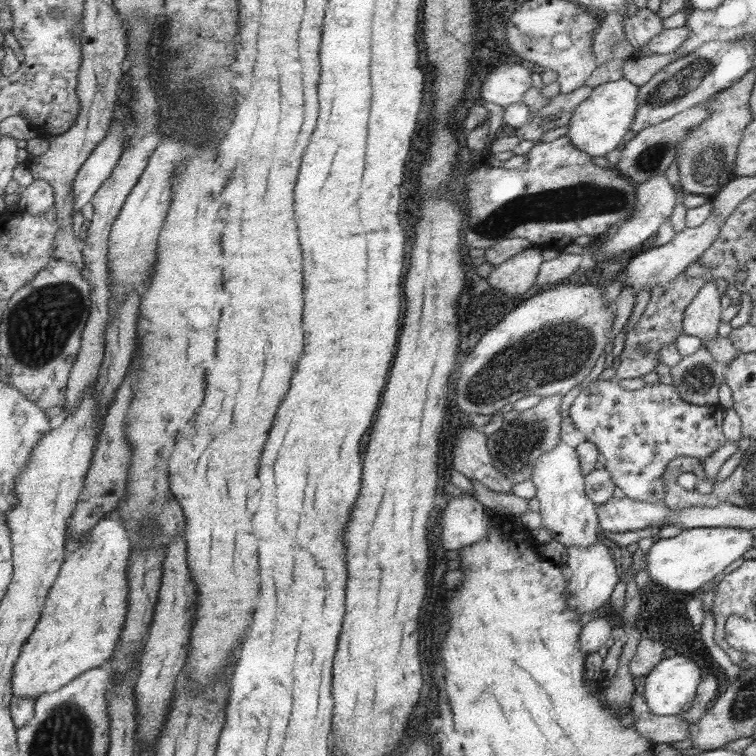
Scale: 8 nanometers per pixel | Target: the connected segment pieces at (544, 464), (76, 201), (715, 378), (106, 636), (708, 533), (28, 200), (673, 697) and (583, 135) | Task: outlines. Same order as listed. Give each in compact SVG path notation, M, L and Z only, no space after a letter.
M562 441L538 458L531 478L536 487L536 500L540 503L541 526L565 548L590 548L598 540L598 530L602 529L597 504L585 493L585 474L581 471L580 463L577 448L568 447Z
M113 121L111 131L99 142L77 172L72 183L74 213L91 202L96 191L117 165L127 135L125 126L121 121Z
M704 346L694 356L684 356L676 366L670 367L672 385L676 388L680 399L700 406L719 404L718 391L725 381L725 374L726 366L716 362Z
M117 509L101 518L88 531L88 536L87 541L83 542L74 554L67 555L61 566L62 578L57 578L58 586L54 586L54 590L49 590L50 602L45 602L46 610L42 609L42 622L37 622L38 630L33 630L34 638L30 638L30 642L25 642L26 650L21 650L21 656L14 666L13 696L39 697L56 692L86 671L107 666L110 657L117 650L128 610L126 567L132 553L132 541L129 538L128 527L117 513Z
M691 528L674 538L654 541L643 558L645 571L654 584L675 594L697 594L715 577L723 576L724 568L742 558L750 550L754 538L750 528Z
M34 179L30 185L21 190L18 201L20 211L41 215L48 213L56 205L56 194L52 183L46 180Z
M682 654L666 657L645 675L644 698L648 708L658 716L674 716L682 712L682 708L697 698L703 677L701 668L691 658Z
M629 79L606 82L593 87L593 91L572 111L567 137L580 151L592 156L605 156L624 144L622 137L633 128L637 120L640 87Z

